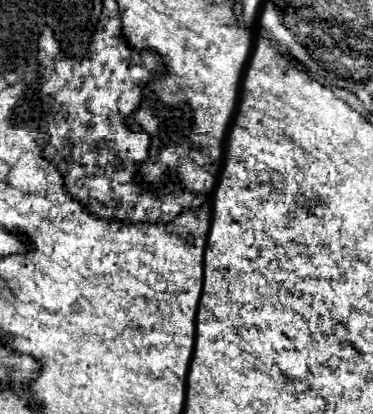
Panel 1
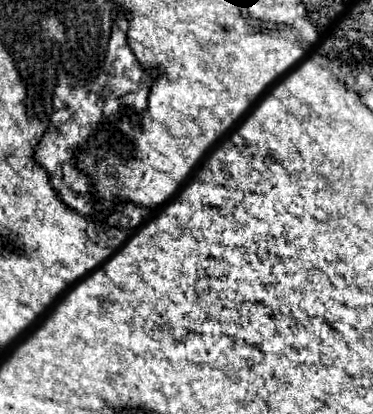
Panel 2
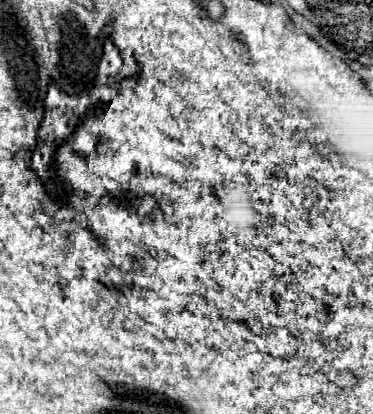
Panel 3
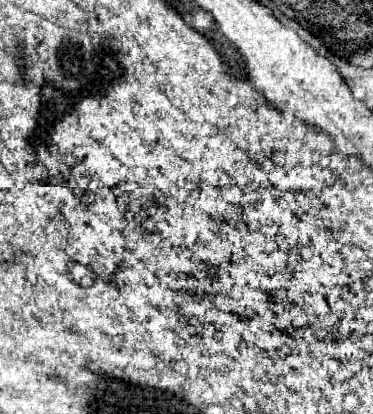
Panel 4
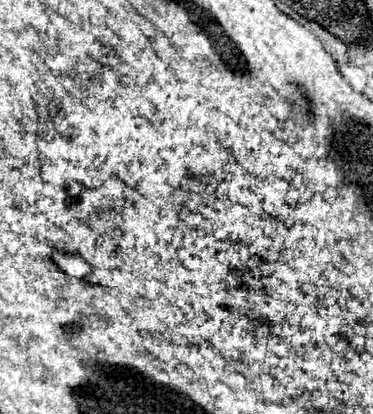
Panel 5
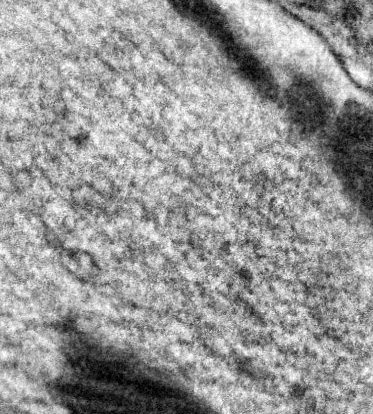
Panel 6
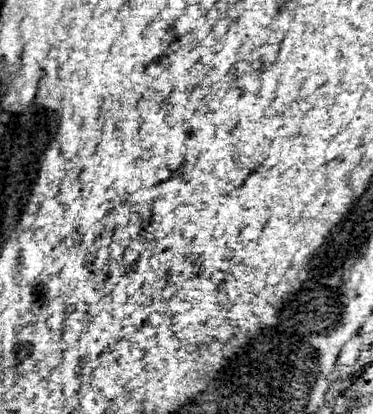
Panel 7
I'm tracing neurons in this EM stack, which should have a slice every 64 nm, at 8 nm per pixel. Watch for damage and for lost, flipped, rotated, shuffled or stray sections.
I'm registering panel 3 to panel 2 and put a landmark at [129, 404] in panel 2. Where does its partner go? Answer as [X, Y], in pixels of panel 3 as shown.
[138, 400]

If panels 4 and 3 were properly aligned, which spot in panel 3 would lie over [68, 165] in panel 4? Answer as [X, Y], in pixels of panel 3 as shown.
[74, 174]

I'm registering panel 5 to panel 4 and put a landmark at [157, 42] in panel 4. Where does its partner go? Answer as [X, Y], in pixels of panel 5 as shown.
[158, 39]

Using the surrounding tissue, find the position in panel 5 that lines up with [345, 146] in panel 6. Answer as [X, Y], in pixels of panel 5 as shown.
[337, 144]

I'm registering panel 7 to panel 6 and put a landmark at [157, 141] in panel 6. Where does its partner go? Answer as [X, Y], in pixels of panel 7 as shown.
[247, 167]

